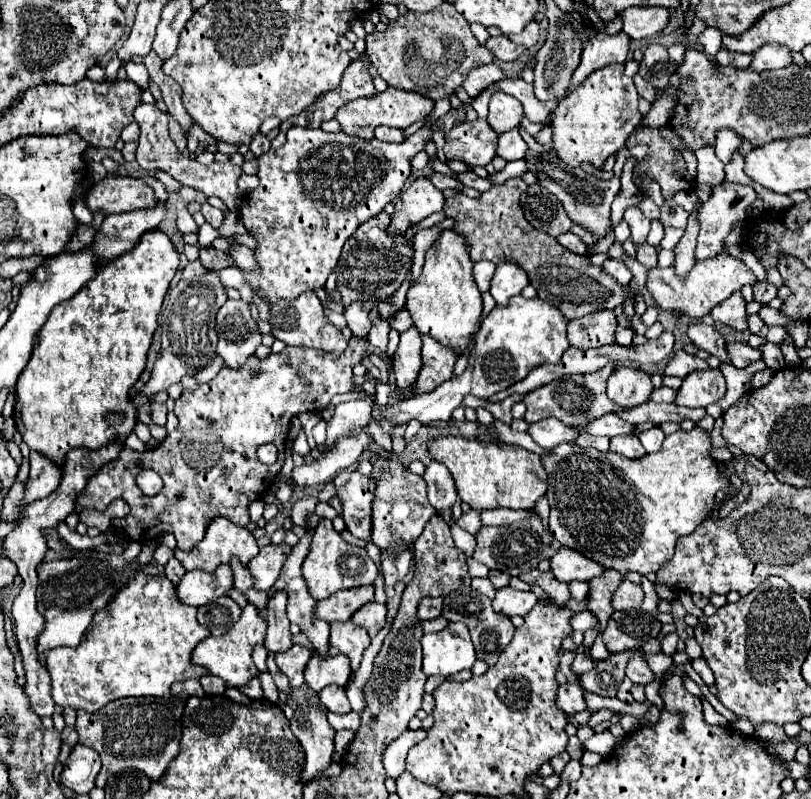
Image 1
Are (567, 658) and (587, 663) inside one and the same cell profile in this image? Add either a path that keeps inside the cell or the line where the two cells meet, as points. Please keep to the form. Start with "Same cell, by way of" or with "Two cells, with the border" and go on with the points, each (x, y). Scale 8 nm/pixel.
Two cells, with the border (577, 654), (577, 656), (575, 656), (574, 662), (572, 663), (572, 669), (575, 674), (578, 674), (580, 676)

